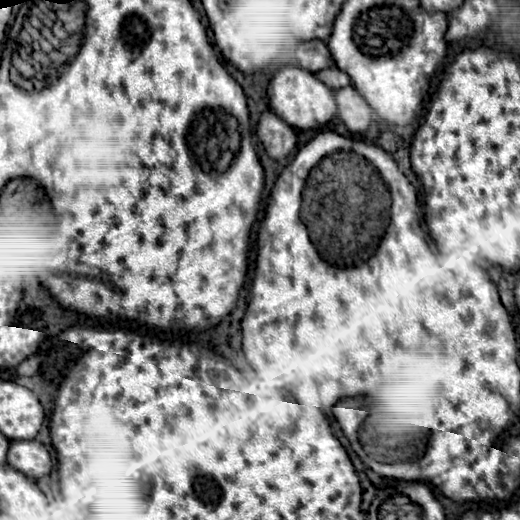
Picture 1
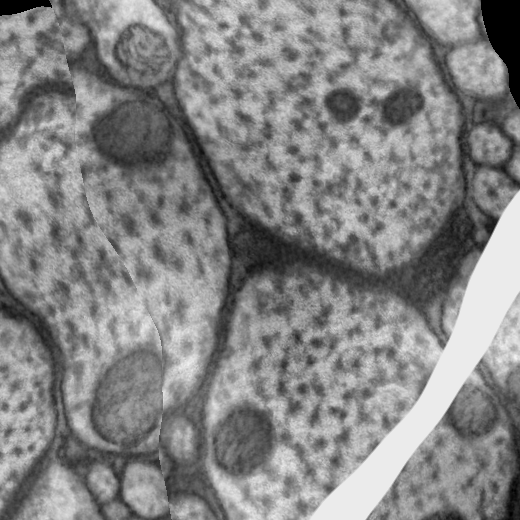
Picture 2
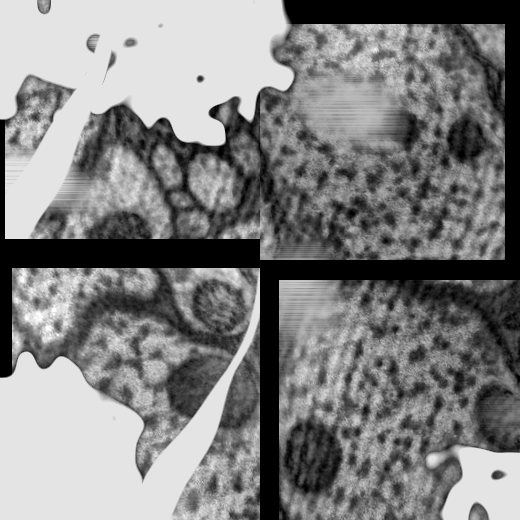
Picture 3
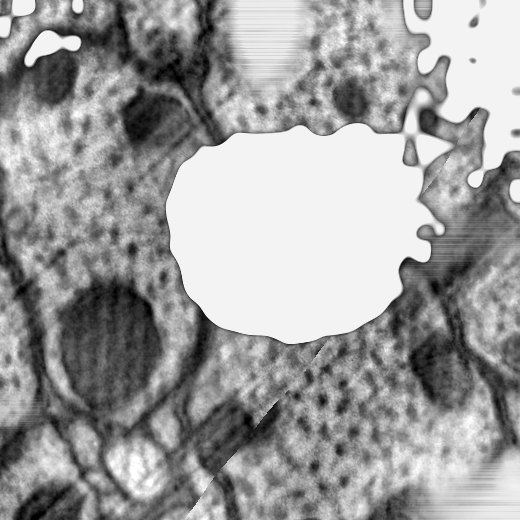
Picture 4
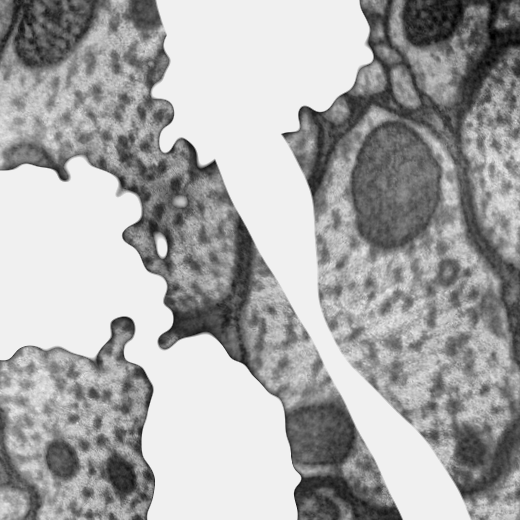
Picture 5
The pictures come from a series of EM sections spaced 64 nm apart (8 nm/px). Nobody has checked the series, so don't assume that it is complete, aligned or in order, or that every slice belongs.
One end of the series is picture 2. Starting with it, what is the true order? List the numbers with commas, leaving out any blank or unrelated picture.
2, 3, 1, 5, 4

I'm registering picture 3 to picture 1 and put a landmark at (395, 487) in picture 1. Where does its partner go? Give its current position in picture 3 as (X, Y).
(218, 330)

